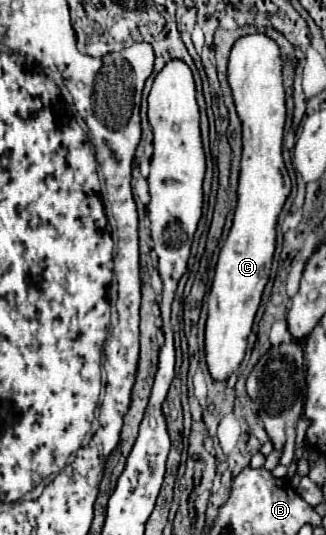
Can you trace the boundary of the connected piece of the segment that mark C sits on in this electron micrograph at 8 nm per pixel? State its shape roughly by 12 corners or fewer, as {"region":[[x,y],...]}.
{"region":[[239,38],[233,226],[207,298],[205,358],[227,380],[269,280],[291,192],[277,44]]}

